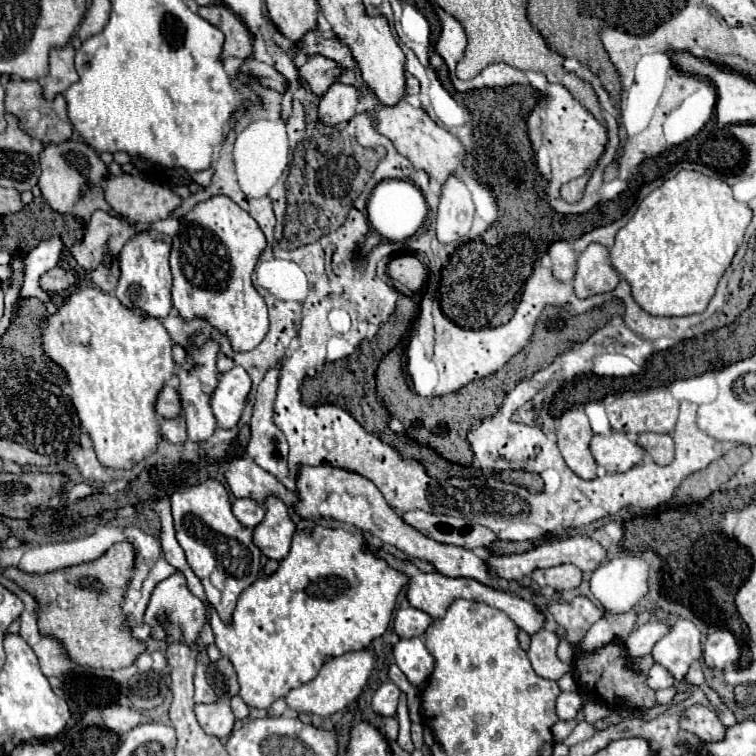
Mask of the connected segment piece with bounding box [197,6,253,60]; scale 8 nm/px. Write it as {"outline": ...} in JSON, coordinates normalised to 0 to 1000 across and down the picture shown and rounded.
{"outline":[[[266,8],[261,13],[261,19],[269,21],[274,29],[287,34],[298,45],[295,77],[313,74],[313,77],[324,79],[335,71],[327,37],[303,11],[298,11],[298,8]]]}

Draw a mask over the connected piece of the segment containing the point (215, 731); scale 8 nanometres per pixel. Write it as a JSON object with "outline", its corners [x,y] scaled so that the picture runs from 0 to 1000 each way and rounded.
{"outline":[[[279,929],[279,931],[258,931],[258,947],[266,963],[287,976],[298,976],[306,971],[311,947],[300,929]]]}

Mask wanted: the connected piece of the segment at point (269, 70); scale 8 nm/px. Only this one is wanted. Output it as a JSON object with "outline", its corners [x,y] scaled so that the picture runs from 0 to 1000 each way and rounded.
{"outline":[[[332,77],[332,79],[324,79],[319,85],[319,93],[340,101],[348,114],[356,114],[356,116],[361,116],[366,122],[377,122],[380,119],[380,106],[356,85],[348,85],[348,82]]]}

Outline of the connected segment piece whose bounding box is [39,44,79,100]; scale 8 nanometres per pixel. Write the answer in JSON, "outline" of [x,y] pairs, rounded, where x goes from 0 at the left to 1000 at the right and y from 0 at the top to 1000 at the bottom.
{"outline":[[[89,58],[81,66],[67,66],[67,93],[60,103],[52,106],[62,132],[70,132],[75,124],[83,124],[94,111],[102,108],[104,101],[97,87],[97,74],[99,66],[94,58]]]}

